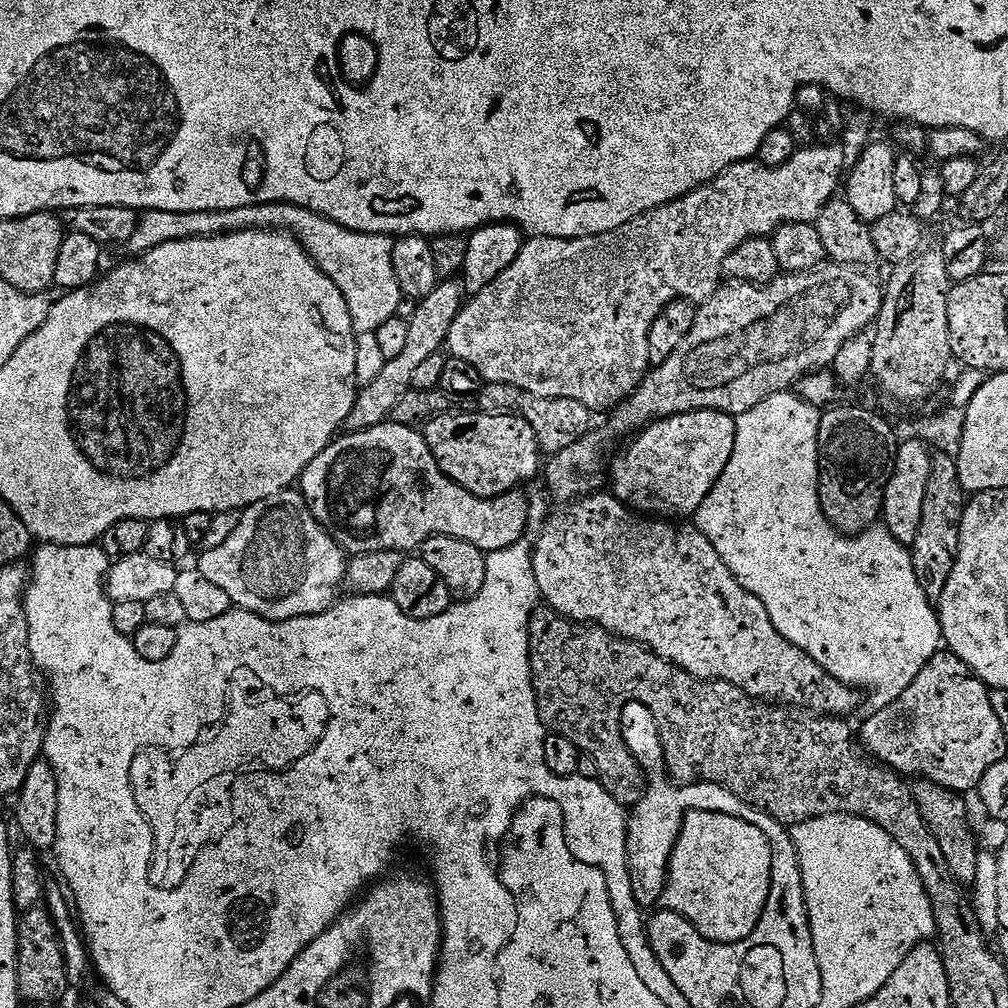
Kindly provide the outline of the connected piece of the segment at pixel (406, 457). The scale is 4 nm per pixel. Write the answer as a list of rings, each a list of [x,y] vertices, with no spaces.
[[[387,422],[388,424],[376,424],[373,428],[368,428],[365,432],[352,432],[349,436],[341,435],[333,439],[327,448],[306,466],[304,473],[300,475],[298,489],[304,495],[304,500],[308,503],[308,508],[312,511],[312,516],[316,519],[315,523],[328,533],[331,539],[340,545],[341,549],[348,554],[359,554],[361,552],[402,552],[411,553],[411,548],[419,549],[431,536],[453,536],[455,532],[460,532],[460,491],[464,489],[461,484],[455,484],[450,477],[440,480],[443,470],[440,469],[440,463],[434,458],[430,450],[427,439],[423,435],[419,436],[415,427],[407,424],[397,424]]]

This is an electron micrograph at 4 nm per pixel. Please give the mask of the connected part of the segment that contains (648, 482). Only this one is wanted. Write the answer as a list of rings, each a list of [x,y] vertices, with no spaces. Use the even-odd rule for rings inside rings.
[[[684,412],[649,424],[637,431],[634,439],[628,452],[610,464],[611,495],[629,509],[652,518],[692,518],[734,454],[736,421],[724,412]]]

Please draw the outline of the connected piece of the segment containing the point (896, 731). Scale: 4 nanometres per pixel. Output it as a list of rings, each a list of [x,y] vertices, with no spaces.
[[[940,662],[926,665],[894,703],[871,713],[872,717],[865,722],[858,736],[860,740],[864,739],[869,754],[877,756],[872,758],[892,771],[941,784],[952,792],[967,794],[979,785],[990,767],[1005,759],[1004,724],[988,697],[990,692],[986,685],[967,671],[956,668],[943,668]]]

